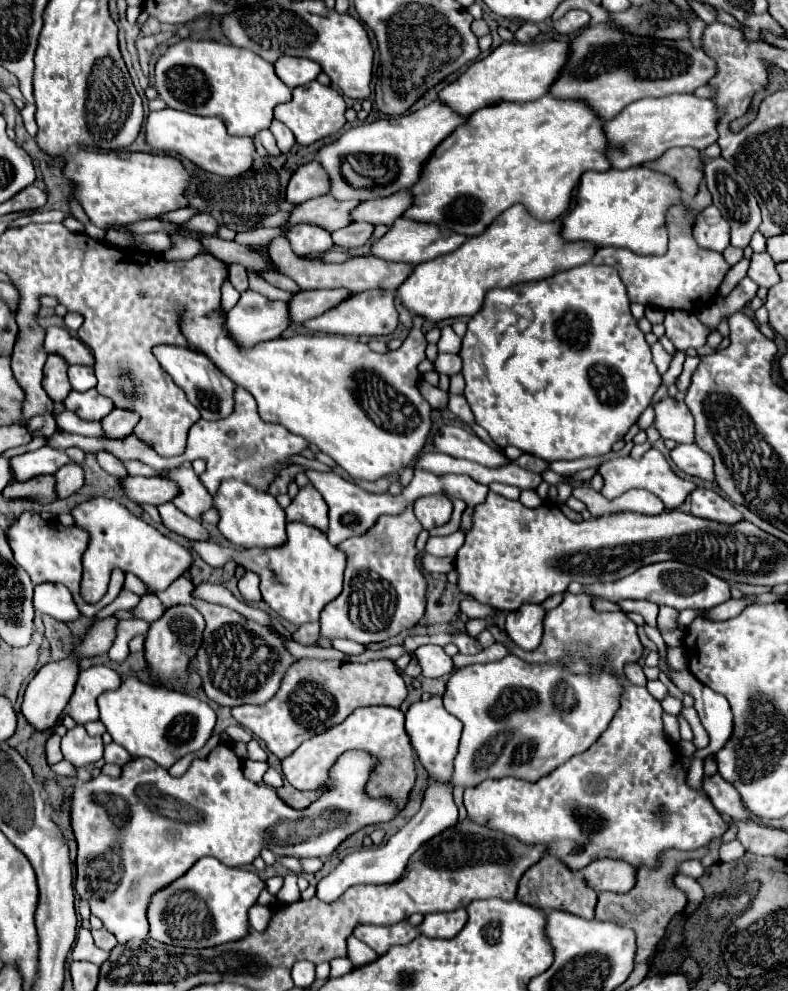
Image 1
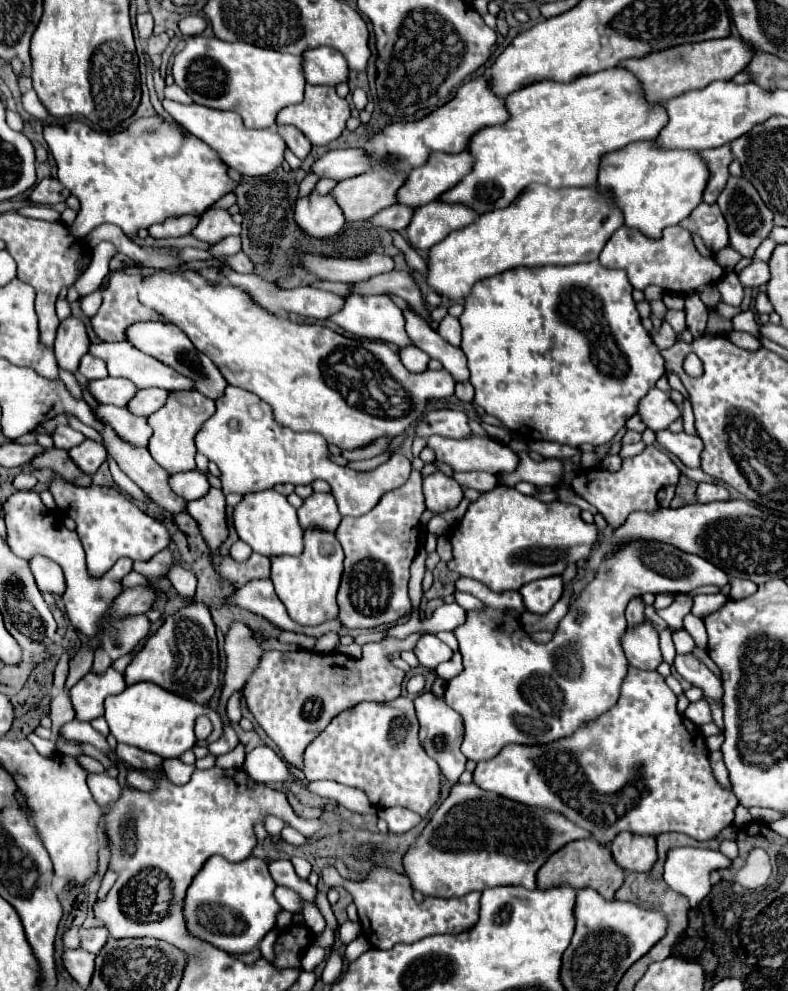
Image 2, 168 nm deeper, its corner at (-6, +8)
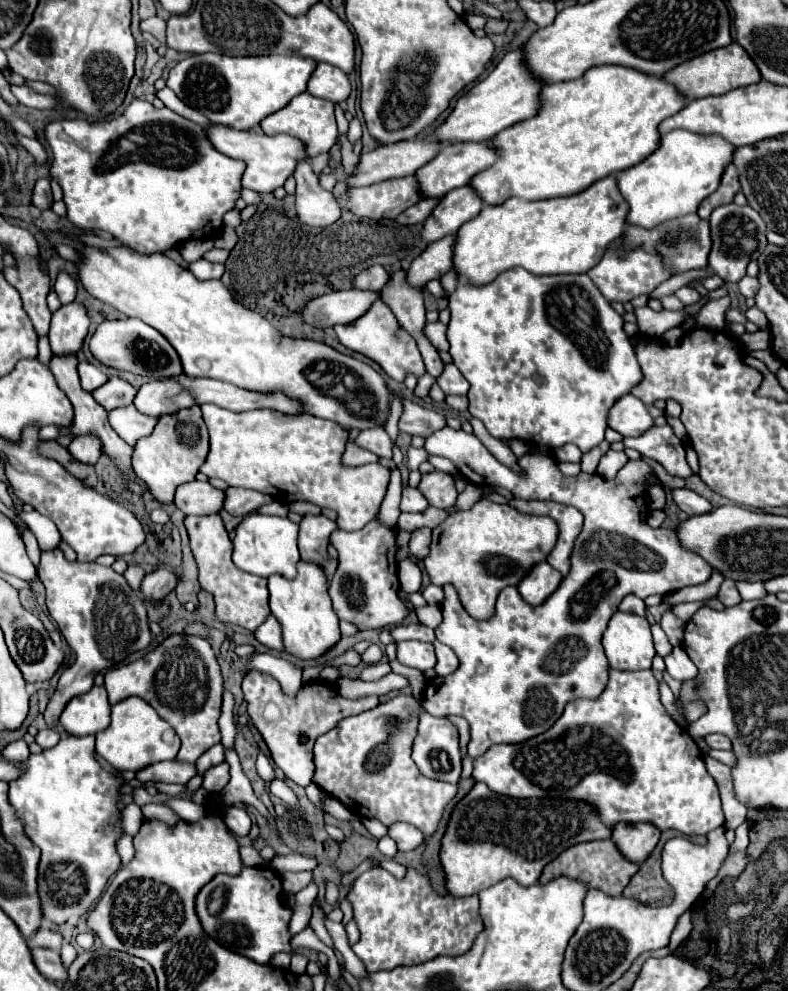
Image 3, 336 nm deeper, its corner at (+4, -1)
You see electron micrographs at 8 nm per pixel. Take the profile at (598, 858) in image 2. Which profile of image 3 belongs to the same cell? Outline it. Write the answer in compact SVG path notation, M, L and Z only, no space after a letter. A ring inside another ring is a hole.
M603 839L603 841L593 841L593 843L581 843L581 845L573 845L567 851L563 851L557 859L553 859L549 865L545 865L539 883L549 883L551 879L557 877L567 877L567 879L575 879L581 881L587 889L599 889L605 895L617 897L623 893L625 885L629 883L629 879L637 873L639 865L629 863L613 845L611 839Z

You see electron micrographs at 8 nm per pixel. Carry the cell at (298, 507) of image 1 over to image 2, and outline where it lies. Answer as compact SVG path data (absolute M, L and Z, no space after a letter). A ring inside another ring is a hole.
M313 494L309 496L303 506L297 510L299 514L299 524L303 530L309 528L317 528L317 530L325 530L335 534L339 522L341 522L341 514L337 510L335 498L331 494Z

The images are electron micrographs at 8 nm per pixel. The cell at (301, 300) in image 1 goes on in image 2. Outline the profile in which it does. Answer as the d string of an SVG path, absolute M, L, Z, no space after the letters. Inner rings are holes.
M393 270L393 272L387 272L387 274L379 274L377 278L371 278L369 282L363 282L363 284L355 284L355 292L357 294L397 294L401 296L405 302L409 302L417 314L421 314L429 326L433 330L437 330L437 322L431 318L429 310L427 310L427 304L421 296L421 288L419 284L413 280L413 276L405 270Z

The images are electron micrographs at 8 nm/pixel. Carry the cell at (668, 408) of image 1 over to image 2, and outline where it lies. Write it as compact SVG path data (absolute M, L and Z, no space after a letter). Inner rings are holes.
M651 388L647 396L641 398L639 402L639 412L643 424L651 430L665 430L675 418L681 416L681 410L677 404L671 402L671 398L661 392L659 388Z

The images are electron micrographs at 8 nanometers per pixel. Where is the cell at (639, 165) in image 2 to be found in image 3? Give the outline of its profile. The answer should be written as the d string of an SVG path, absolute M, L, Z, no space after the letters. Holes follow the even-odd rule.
M683 129L671 131L669 135L661 137L661 143L659 143L657 151L653 151L653 155L645 157L641 163L637 163L633 167L627 167L627 169L615 173L619 191L625 197L625 201L629 203L627 225L655 229L657 225L661 225L669 219L677 219L677 217L685 217L689 213L695 213L699 203L717 189L717 183L721 179L721 173L725 171L725 165L731 163L733 151L735 151L735 147L731 143L725 143L725 139L699 137L699 135L693 135L691 131L683 131Z

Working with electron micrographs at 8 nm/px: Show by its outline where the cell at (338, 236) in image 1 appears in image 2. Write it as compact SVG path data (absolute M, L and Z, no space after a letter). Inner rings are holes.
M403 204L389 206L389 208L381 210L379 214L375 214L375 216L371 218L371 224L399 232L399 230L407 228L407 224L409 224L411 218L413 218L413 212L415 212L415 208L409 208L409 206L403 206Z

